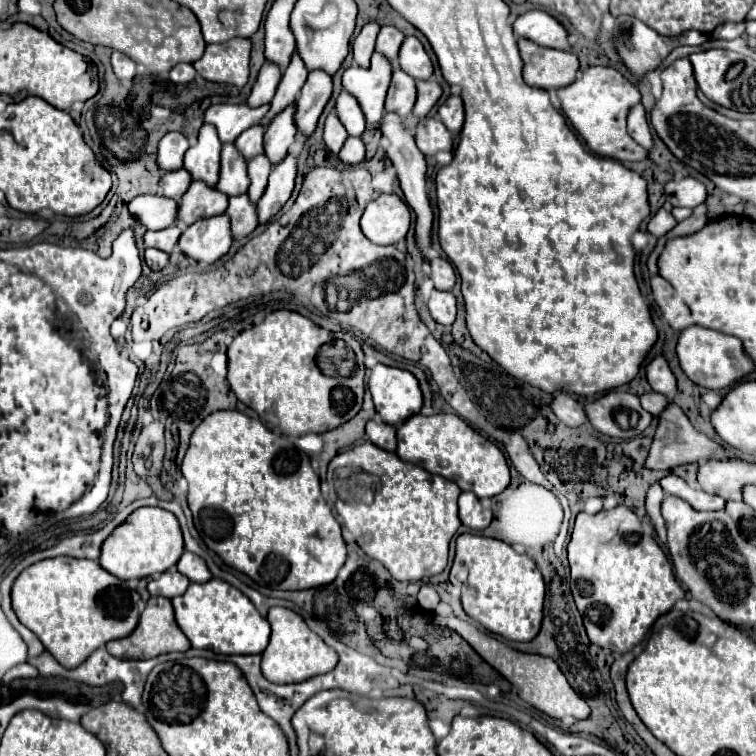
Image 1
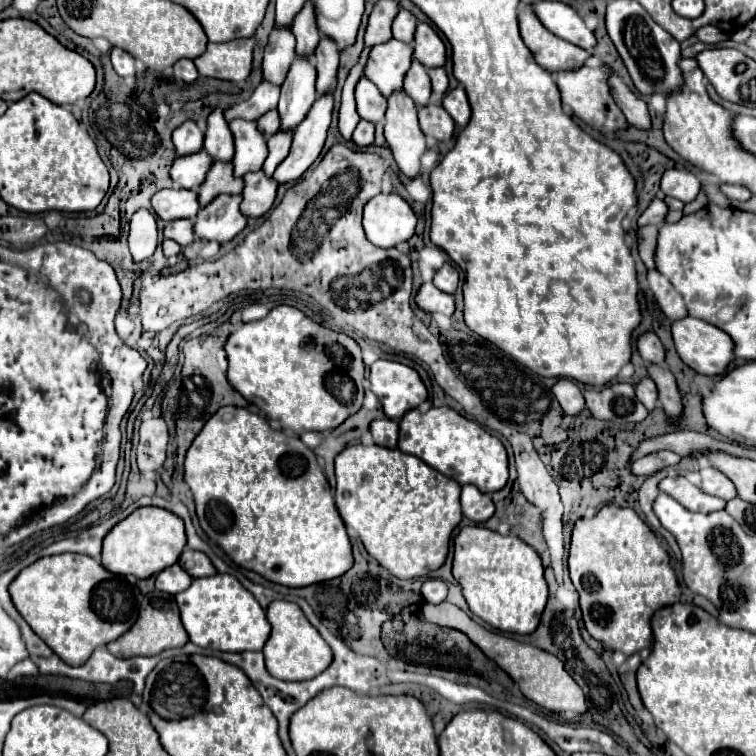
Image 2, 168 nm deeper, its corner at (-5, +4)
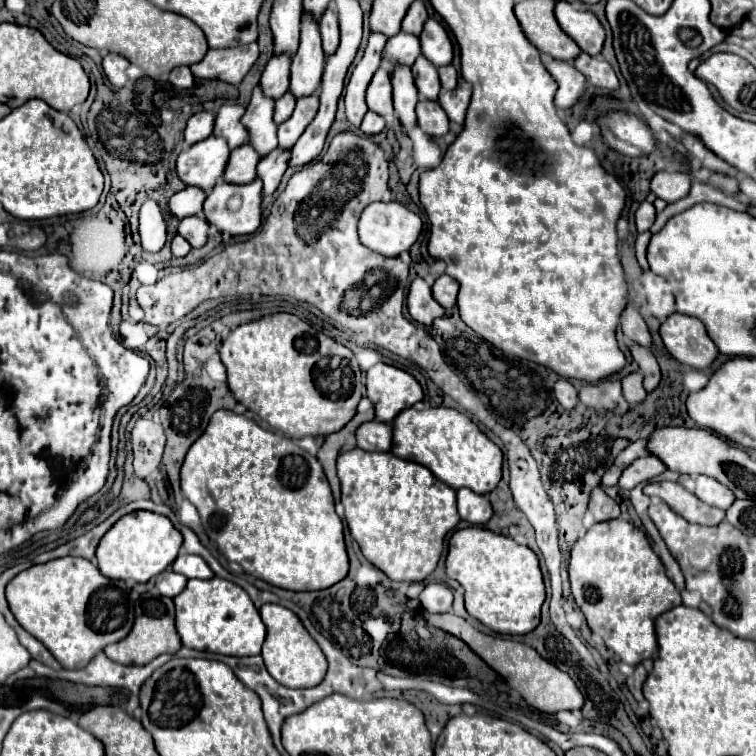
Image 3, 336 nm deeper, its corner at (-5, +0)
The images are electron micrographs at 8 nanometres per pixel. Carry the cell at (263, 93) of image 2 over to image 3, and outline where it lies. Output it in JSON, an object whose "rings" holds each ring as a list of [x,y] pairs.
{"rings":[[[272,57],[262,73],[260,79],[260,89],[268,99],[280,99],[288,91],[288,63],[290,57]]]}

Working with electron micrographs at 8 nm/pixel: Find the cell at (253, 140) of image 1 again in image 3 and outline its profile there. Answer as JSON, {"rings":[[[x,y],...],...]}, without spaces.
{"rings":[[[288,93],[282,95],[282,99],[278,99],[278,101],[276,101],[276,107],[274,107],[274,123],[276,123],[276,125],[284,123],[284,121],[292,115],[294,105],[296,105],[296,101],[292,99],[292,95],[288,95]]]}

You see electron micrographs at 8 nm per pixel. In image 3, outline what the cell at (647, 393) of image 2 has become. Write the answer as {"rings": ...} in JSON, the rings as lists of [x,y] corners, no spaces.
{"rings":[[[640,371],[630,373],[628,377],[624,377],[624,379],[620,381],[620,383],[622,383],[622,389],[624,389],[624,397],[626,397],[628,403],[634,405],[634,403],[640,403],[642,399],[648,397],[648,391],[644,389],[642,381],[644,381],[644,375],[642,375]]]}

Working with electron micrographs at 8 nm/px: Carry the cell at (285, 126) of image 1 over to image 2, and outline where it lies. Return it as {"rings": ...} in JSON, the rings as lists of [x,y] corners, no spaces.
{"rings":[[[298,55],[284,79],[278,103],[284,129],[294,129],[304,119],[308,109],[316,101],[314,85],[316,85],[316,67],[312,63],[312,57]]]}

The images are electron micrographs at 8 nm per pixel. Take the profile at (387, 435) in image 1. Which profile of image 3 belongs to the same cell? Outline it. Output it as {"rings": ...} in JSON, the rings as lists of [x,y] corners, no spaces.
{"rings":[[[368,421],[358,427],[356,439],[358,447],[364,451],[390,451],[392,427],[382,421]]]}

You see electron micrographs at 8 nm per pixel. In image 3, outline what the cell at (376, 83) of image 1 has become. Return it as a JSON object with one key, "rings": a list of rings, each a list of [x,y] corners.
{"rings":[[[398,33],[394,35],[392,39],[388,39],[384,51],[382,51],[382,61],[388,63],[388,71],[390,75],[394,73],[394,67],[400,67],[400,65],[406,65],[406,67],[412,67],[416,57],[420,55],[420,41],[416,35],[404,35],[404,33]]]}

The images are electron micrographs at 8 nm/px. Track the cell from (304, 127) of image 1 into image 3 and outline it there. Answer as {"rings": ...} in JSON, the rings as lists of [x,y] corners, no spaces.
{"rings":[[[326,9],[324,15],[320,17],[320,35],[322,35],[322,49],[324,55],[330,57],[332,51],[338,49],[340,43],[340,33],[338,33],[338,17],[332,9]]]}

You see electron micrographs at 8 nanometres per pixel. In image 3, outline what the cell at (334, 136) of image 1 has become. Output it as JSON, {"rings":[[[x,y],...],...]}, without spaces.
{"rings":[[[372,33],[364,51],[364,57],[360,59],[360,63],[354,67],[350,81],[346,85],[346,117],[354,127],[360,127],[368,107],[364,103],[364,91],[368,87],[368,79],[372,79],[374,71],[380,67],[380,53],[386,45],[388,37],[380,35],[380,33]]]}

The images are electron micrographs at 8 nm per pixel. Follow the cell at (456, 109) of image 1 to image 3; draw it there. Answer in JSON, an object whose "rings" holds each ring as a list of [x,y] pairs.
{"rings":[[[460,85],[452,91],[446,91],[438,97],[438,103],[442,105],[442,109],[448,113],[450,121],[462,125],[464,123],[464,117],[466,117],[466,109],[468,109],[468,103],[470,103],[470,89]]]}

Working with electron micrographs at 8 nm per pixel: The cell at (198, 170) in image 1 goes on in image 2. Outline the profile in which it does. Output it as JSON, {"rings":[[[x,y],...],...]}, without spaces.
{"rings":[[[216,107],[208,117],[208,129],[204,139],[204,149],[214,161],[232,161],[234,155],[234,139],[224,119],[224,109]]]}

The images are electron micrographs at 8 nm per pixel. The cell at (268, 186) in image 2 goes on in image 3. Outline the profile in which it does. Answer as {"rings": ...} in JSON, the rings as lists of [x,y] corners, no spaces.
{"rings":[[[274,149],[270,155],[260,159],[258,179],[262,181],[262,195],[264,197],[272,195],[278,189],[282,175],[286,173],[286,167],[288,167],[288,151]]]}

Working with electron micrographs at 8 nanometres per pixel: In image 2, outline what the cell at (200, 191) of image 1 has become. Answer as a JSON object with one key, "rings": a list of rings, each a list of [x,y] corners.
{"rings":[[[214,161],[212,169],[206,175],[204,185],[198,189],[200,195],[200,205],[210,203],[216,195],[228,193],[228,195],[238,195],[244,189],[244,177],[236,177],[232,171],[232,161],[230,163],[220,163]]]}

